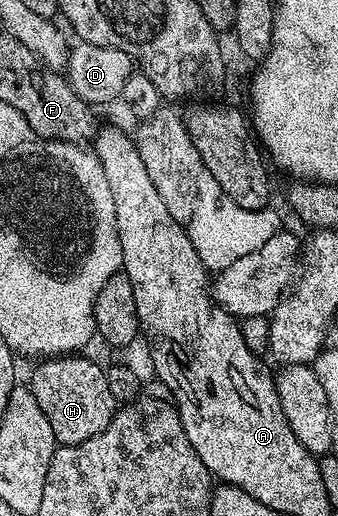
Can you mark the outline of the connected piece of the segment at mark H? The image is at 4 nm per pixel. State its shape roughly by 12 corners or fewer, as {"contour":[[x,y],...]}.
{"contour":[[55,355],[31,394],[59,445],[85,443],[117,408],[104,366]]}

